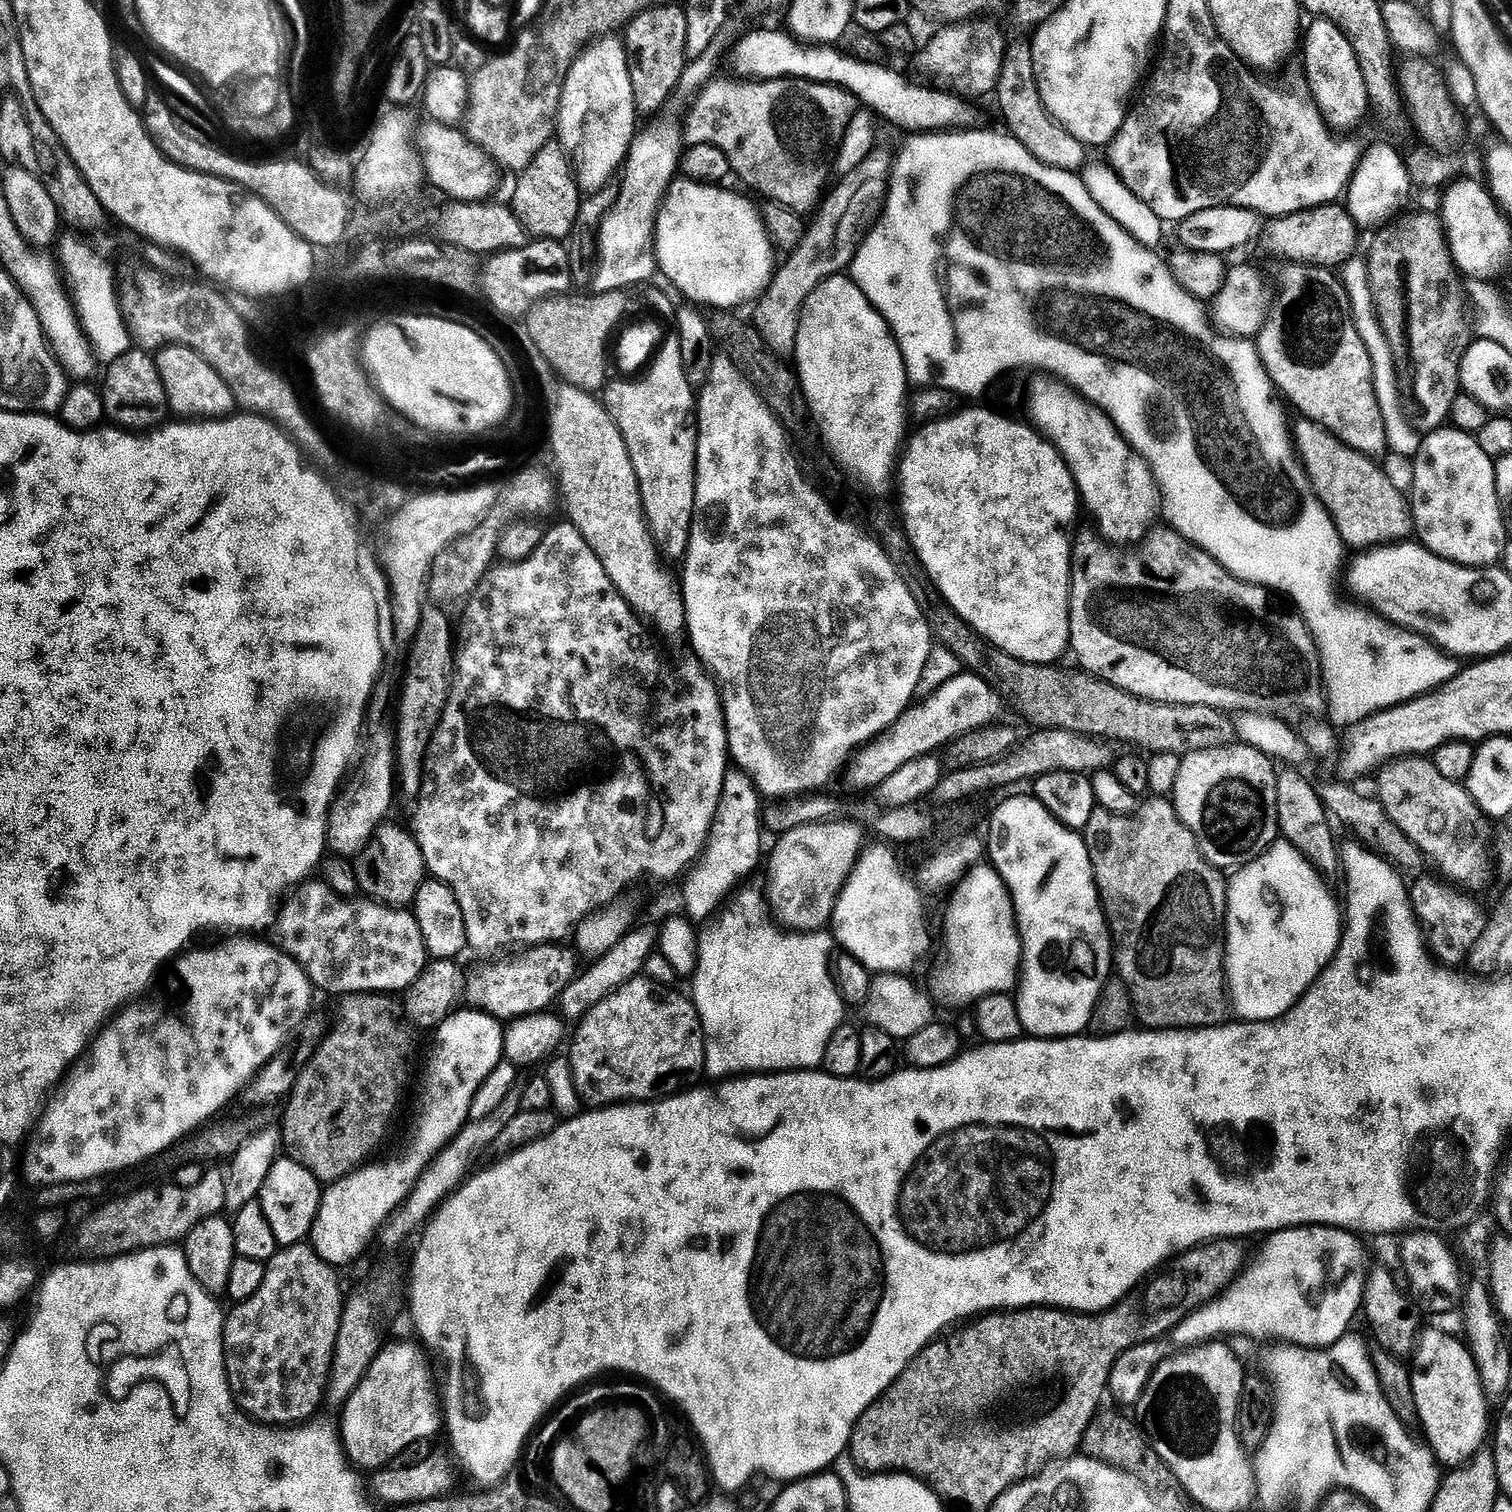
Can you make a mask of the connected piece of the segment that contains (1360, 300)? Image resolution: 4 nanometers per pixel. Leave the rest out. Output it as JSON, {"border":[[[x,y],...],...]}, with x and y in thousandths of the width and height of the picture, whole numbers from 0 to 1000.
{"border":[[[894,171],[888,177],[888,185],[890,192],[894,190],[893,194],[893,202],[896,208],[896,213],[898,216],[898,221],[906,234],[907,247],[909,247],[909,258],[911,263],[911,269],[914,271],[914,276],[917,282],[917,290],[918,290],[918,299],[923,302],[936,302],[940,294],[940,288],[936,282],[934,283],[929,278],[929,270],[926,268],[926,254],[923,252],[923,235],[921,233],[921,228],[910,210],[911,199],[907,196],[907,187],[905,186],[905,176],[901,171]]]}

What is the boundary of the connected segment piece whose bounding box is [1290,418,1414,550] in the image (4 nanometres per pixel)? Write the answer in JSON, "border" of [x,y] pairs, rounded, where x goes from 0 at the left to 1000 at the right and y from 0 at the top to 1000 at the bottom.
{"border":[[[862,276],[858,278],[853,286],[856,298],[890,360],[892,363],[907,364],[931,358],[935,352],[934,337],[929,326],[928,328],[923,323],[923,319],[910,308],[911,305],[890,295],[874,280]]]}

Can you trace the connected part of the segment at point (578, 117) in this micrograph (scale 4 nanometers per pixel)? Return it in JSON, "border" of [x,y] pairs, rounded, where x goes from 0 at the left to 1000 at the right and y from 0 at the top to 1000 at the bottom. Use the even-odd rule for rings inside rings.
{"border":[[[401,22],[392,26],[380,41],[373,55],[369,92],[377,101],[384,128],[396,127],[413,111],[415,100],[422,89],[422,72],[412,26]]]}

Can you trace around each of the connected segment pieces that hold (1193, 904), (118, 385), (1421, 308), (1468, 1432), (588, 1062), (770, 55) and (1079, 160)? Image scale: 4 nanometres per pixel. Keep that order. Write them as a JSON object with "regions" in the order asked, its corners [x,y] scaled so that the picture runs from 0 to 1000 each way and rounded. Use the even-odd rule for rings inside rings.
{"regions":[[[[770,528],[760,528],[753,541],[734,538],[726,533],[716,552],[735,616],[737,640],[749,657],[752,675],[759,681],[806,680],[813,677],[816,665],[811,642],[811,579],[795,565],[790,552],[779,541],[777,532]]],[[[85,231],[82,235],[71,241],[70,246],[71,249],[67,253],[69,271],[75,281],[83,284],[100,284],[112,277],[110,255],[107,255],[104,242],[97,232]]],[[[949,140],[937,141],[939,146],[929,143],[931,147],[929,148],[931,179],[927,196],[931,198],[931,233],[934,235],[934,262],[939,269],[938,283],[945,287],[958,280],[962,266],[967,261],[966,243],[972,227],[972,212],[968,210],[970,196],[953,144]]],[[[942,878],[935,892],[936,899],[933,903],[935,927],[938,927],[938,944],[942,944],[944,949],[944,957],[953,969],[970,968],[977,959],[982,957],[981,949],[985,947],[985,932],[974,895],[968,886],[962,886],[958,881]]],[[[421,647],[415,651],[412,651],[411,653],[402,657],[397,664],[389,668],[388,671],[383,675],[384,681],[381,683],[381,686],[378,686],[377,699],[378,703],[379,715],[383,722],[384,728],[389,731],[407,731],[411,729],[431,729],[437,726],[446,725],[450,720],[455,721],[461,716],[462,712],[466,711],[466,708],[466,679],[463,675],[463,671],[460,664],[454,658],[452,659],[448,655],[444,653],[439,653],[437,650],[428,647]]],[[[497,20],[484,32],[484,45],[492,54],[504,53],[536,53],[538,56],[550,56],[559,58],[572,72],[576,73],[583,80],[596,85],[600,89],[618,89],[628,86],[640,86],[644,84],[641,70],[626,61],[618,61],[607,56],[602,56],[598,51],[585,42],[573,42],[563,37],[558,37],[553,30],[530,30],[521,21]]],[[[672,29],[665,34],[663,40],[662,50],[660,53],[659,64],[660,69],[667,79],[666,85],[675,95],[680,99],[690,108],[696,111],[705,112],[706,114],[715,113],[718,110],[719,96],[710,91],[704,84],[700,82],[691,72],[687,59],[681,58],[678,60],[679,56],[683,56],[685,50],[683,47],[683,36],[681,30]]]]}

